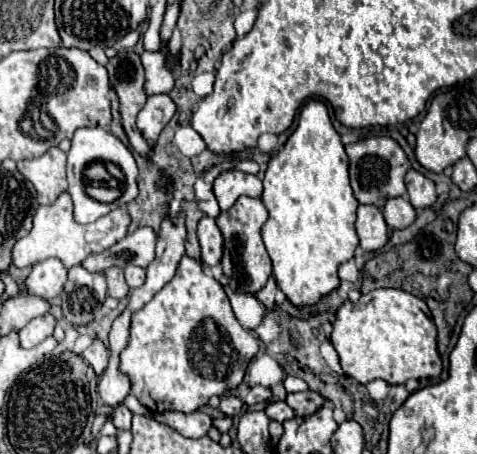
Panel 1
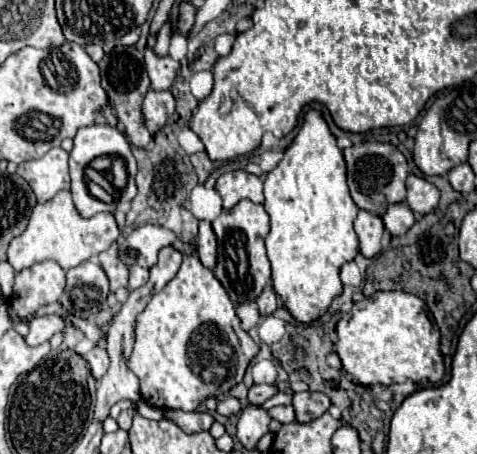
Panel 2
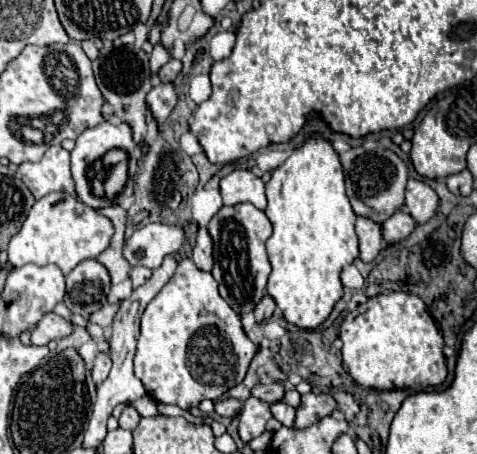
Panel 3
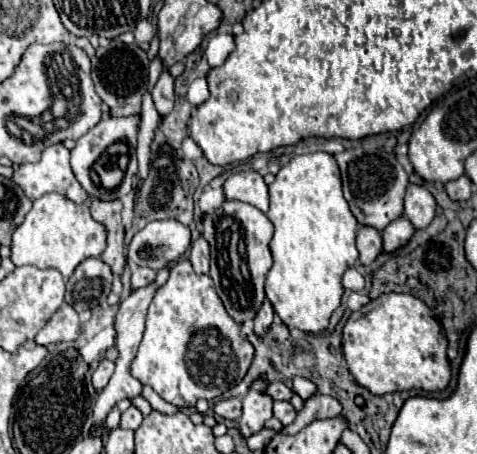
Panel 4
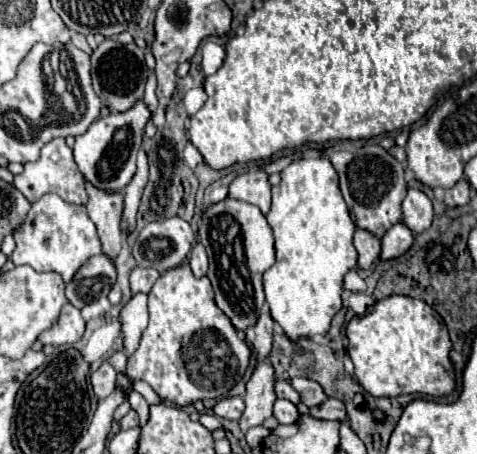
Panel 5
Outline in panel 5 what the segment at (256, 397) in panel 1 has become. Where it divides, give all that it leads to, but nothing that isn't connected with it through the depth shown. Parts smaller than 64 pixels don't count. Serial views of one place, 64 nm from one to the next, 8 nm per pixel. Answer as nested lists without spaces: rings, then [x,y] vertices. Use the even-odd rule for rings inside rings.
[[[278,380],[276,386],[274,386],[274,390],[276,390],[276,396],[278,396],[278,398],[290,400],[292,404],[300,404],[300,394],[292,388],[290,382],[286,382],[286,380]]]

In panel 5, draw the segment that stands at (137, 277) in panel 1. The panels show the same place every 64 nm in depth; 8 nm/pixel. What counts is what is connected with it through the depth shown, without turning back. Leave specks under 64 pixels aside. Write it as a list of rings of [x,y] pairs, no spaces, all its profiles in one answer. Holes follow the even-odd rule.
[[[136,266],[136,268],[130,272],[130,288],[132,288],[134,294],[138,294],[138,292],[148,294],[158,278],[160,278],[160,272],[156,272],[154,268]]]

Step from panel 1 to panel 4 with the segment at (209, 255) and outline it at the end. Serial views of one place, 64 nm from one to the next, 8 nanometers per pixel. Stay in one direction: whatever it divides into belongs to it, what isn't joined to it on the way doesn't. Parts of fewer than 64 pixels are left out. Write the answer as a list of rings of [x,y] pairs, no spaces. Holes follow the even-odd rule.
[[[200,236],[190,250],[190,262],[194,266],[196,274],[208,274],[208,242]]]

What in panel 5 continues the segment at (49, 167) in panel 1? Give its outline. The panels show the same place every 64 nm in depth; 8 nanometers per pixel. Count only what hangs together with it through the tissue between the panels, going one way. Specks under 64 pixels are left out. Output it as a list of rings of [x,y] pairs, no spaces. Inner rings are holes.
[[[54,138],[50,140],[44,148],[42,154],[36,162],[24,164],[24,172],[14,176],[14,186],[28,198],[28,202],[36,202],[40,196],[54,192],[62,200],[72,202],[72,204],[86,204],[86,188],[84,188],[84,178],[80,176],[80,170],[76,168],[72,148],[64,142],[64,138]]]

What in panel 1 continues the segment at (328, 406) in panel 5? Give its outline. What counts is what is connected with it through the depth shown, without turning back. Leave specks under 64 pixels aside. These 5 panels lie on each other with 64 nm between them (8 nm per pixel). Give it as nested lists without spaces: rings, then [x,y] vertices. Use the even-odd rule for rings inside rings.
[[[312,390],[286,396],[286,404],[296,412],[296,416],[312,416],[324,406],[324,402],[326,402],[326,398]]]

